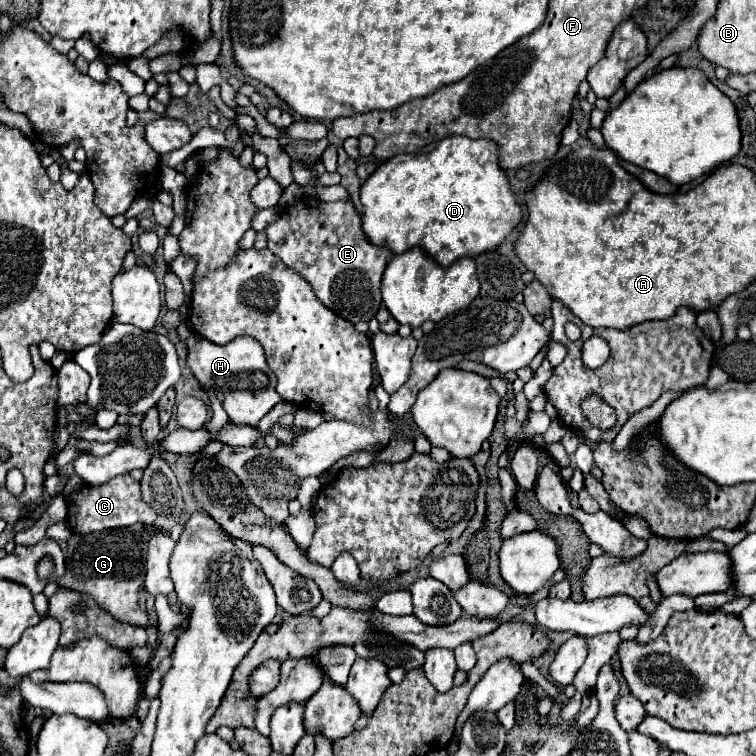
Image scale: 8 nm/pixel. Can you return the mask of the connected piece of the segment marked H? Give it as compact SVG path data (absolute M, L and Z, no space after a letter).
M190 334L186 340L188 356L186 364L198 380L200 388L208 394L220 398L226 414L234 424L250 424L256 426L262 416L266 416L282 398L276 392L276 376L270 372L264 350L254 338L236 336L232 342L224 346L214 346L210 340Z

